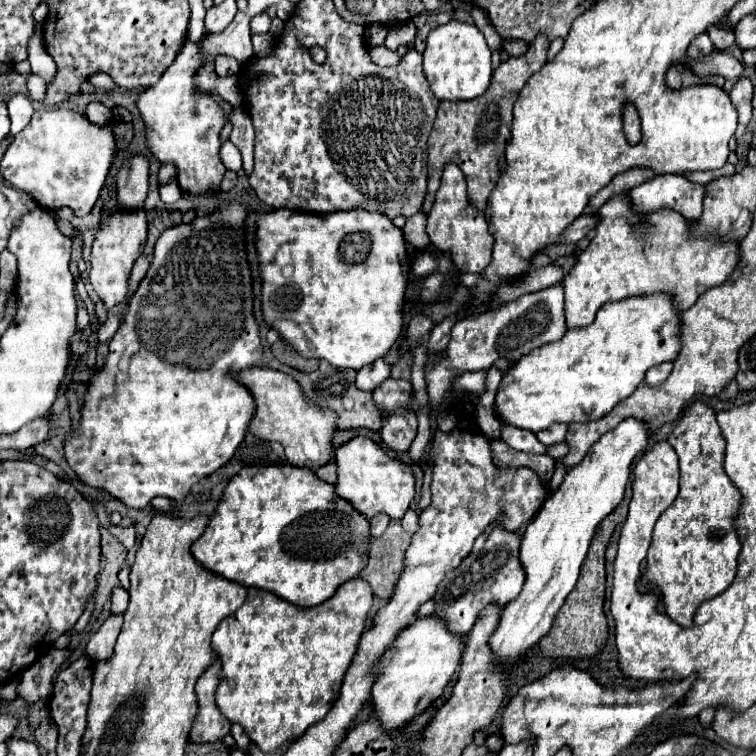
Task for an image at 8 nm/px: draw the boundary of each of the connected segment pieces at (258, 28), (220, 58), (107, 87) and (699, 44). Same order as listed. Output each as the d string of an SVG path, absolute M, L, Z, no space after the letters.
M260 12L256 18L252 18L250 28L254 32L268 32L270 30L270 24L272 24L272 16L268 12Z
M218 54L216 60L214 60L214 68L216 68L216 74L220 78L226 78L226 76L234 76L240 72L240 62L232 56L226 56L226 54Z
M98 73L90 76L90 82L96 82L96 88L100 92L112 92L116 88L116 84L112 82L112 78L108 74Z
M708 34L696 36L696 38L690 42L690 46L688 46L688 56L692 56L692 58L708 56L708 54L712 54L712 52L714 52L714 46L712 46Z

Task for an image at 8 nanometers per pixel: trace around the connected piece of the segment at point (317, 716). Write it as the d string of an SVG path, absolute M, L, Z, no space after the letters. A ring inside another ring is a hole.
M352 578L348 582L344 582L330 600L326 600L324 604L318 604L318 606L312 606L312 608L300 608L300 606L294 606L294 604L288 604L286 600L274 596L272 592L266 592L266 590L260 590L260 588L250 588L248 590L248 598L246 602L234 612L230 614L228 618L222 620L222 624L216 628L214 636L212 636L212 650L216 654L216 660L220 662L220 684L216 688L216 706L220 708L220 712L230 720L230 722L238 722L242 724L244 732L248 734L248 738L252 742L258 744L258 748L262 752L272 752L276 748L280 748L282 744L286 744L288 740L300 736L306 732L308 726L320 722L332 708L332 704L338 700L338 694L340 694L340 688L342 688L342 680L344 680L344 674L358 650L358 642L360 642L360 636L366 628L366 620L368 620L368 610L372 606L372 588L366 584L366 580L360 580L360 578Z

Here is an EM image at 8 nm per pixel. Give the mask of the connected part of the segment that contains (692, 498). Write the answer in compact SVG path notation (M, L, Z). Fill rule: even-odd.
M700 400L692 402L680 416L678 424L672 428L668 442L674 446L674 450L680 458L680 492L678 492L678 498L672 502L672 506L658 518L656 526L654 526L652 544L650 544L650 550L646 556L648 568L642 574L642 584L654 586L660 592L664 612L680 626L688 626L688 624L692 624L692 616L694 616L698 604L724 592L736 576L740 540L734 532L734 516L738 512L740 496L738 496L738 488L728 480L728 476L724 472L724 466L722 466L724 438L720 436L716 412L710 406L706 406Z

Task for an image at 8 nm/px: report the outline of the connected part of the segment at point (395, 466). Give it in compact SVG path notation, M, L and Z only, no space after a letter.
M356 436L336 448L334 460L338 466L338 480L334 484L334 492L336 496L350 502L362 516L370 520L372 516L384 512L390 516L390 520L400 520L406 514L410 500L416 494L414 474L410 466L388 458L386 452L366 436Z

